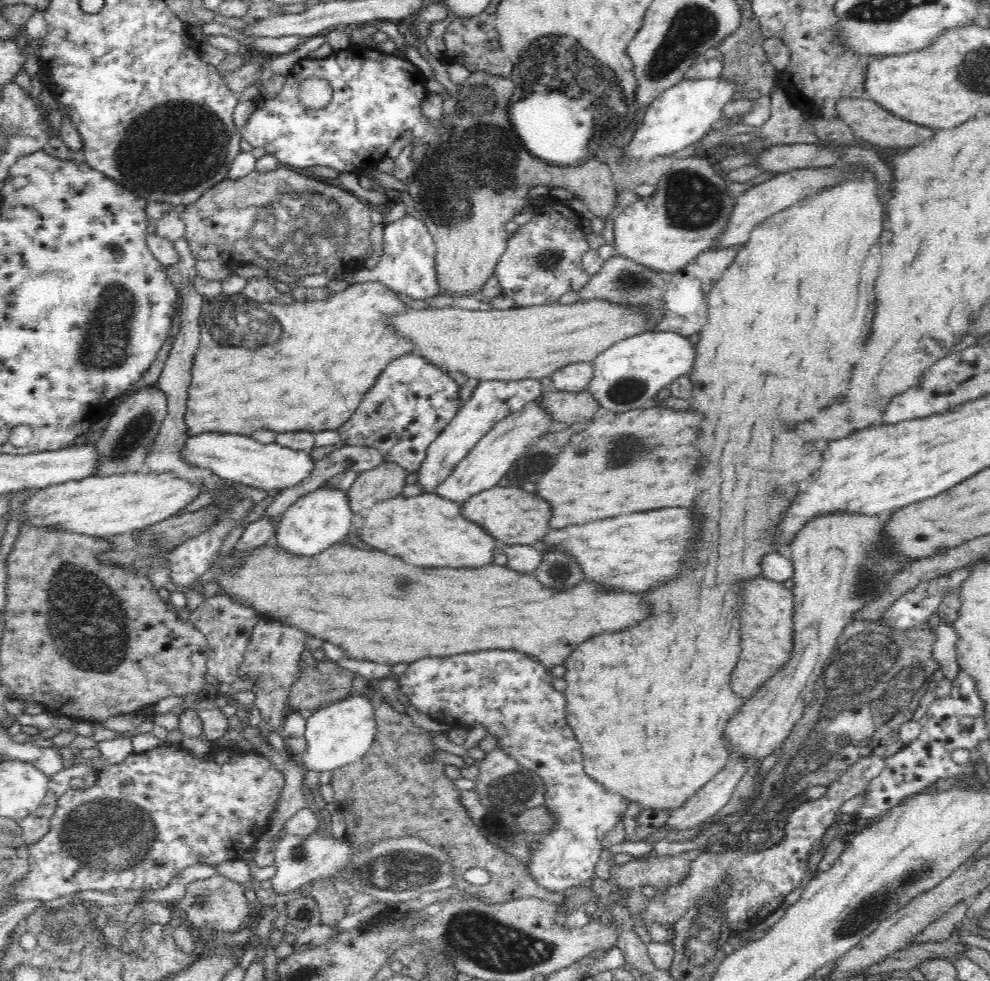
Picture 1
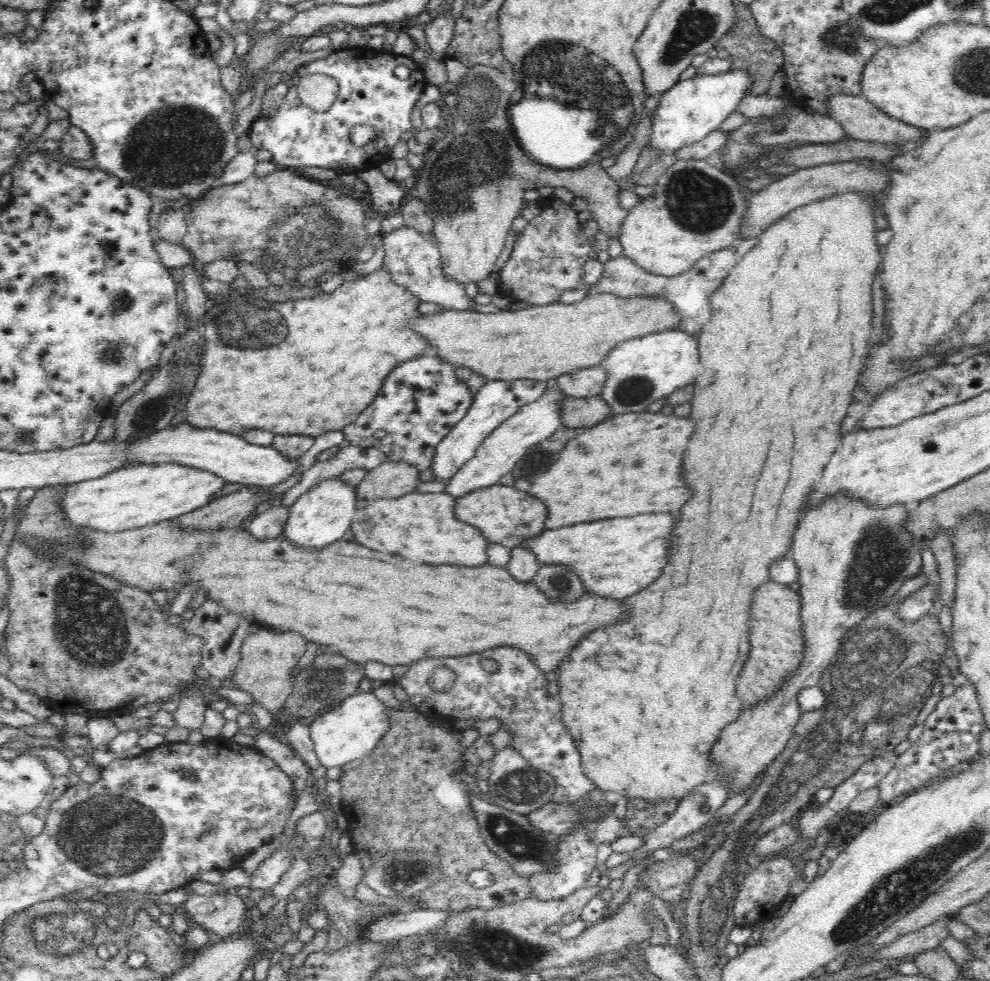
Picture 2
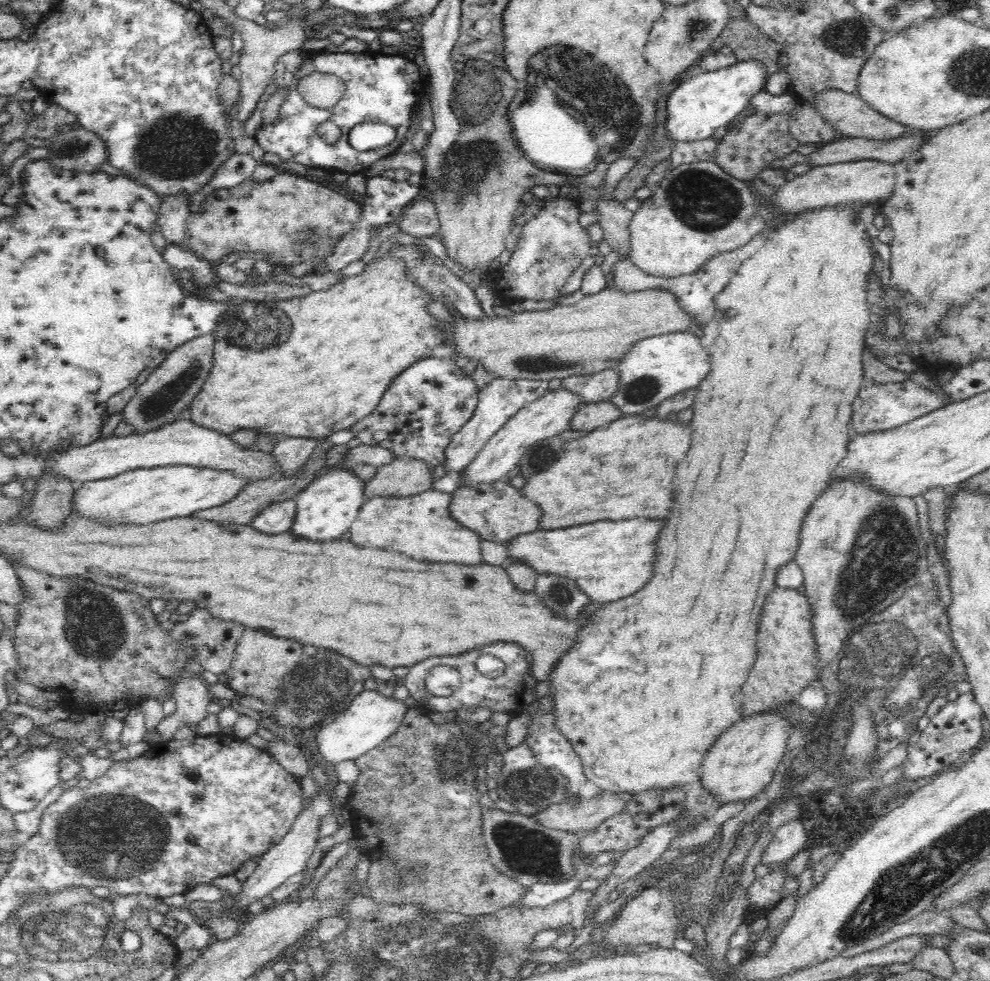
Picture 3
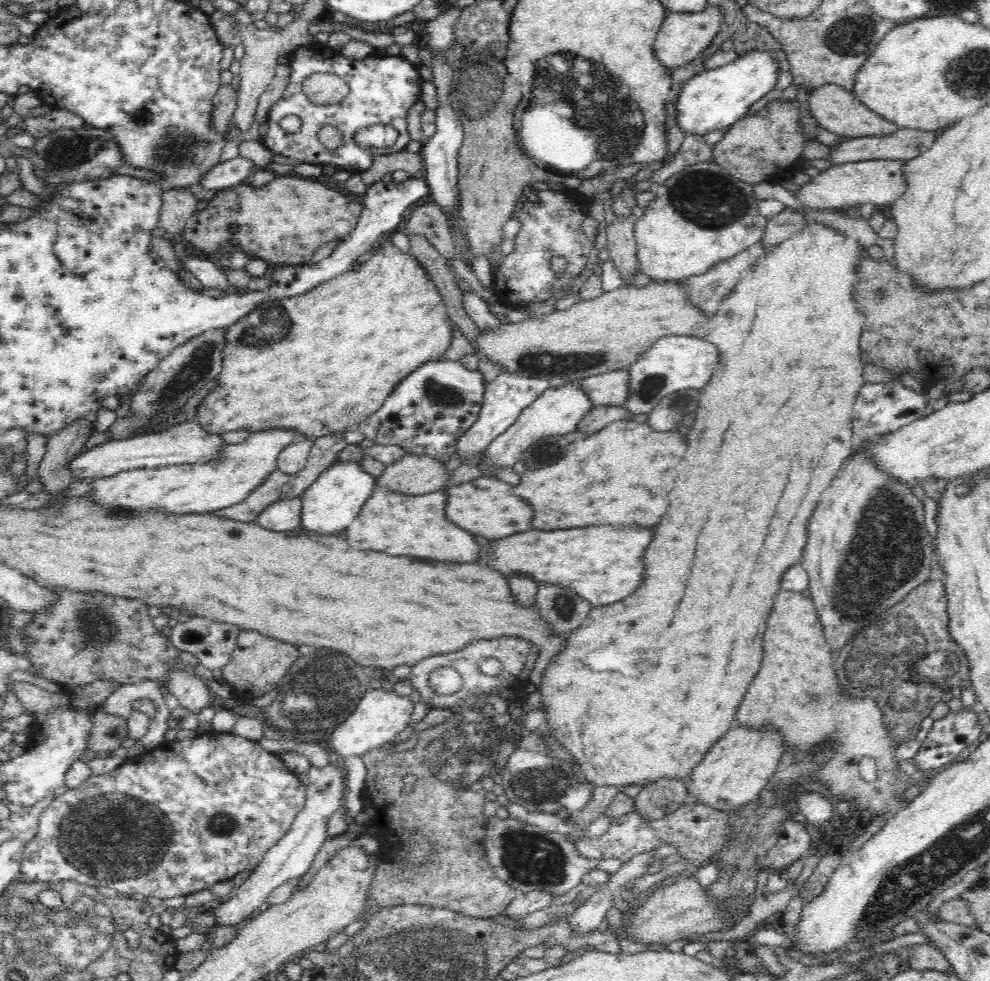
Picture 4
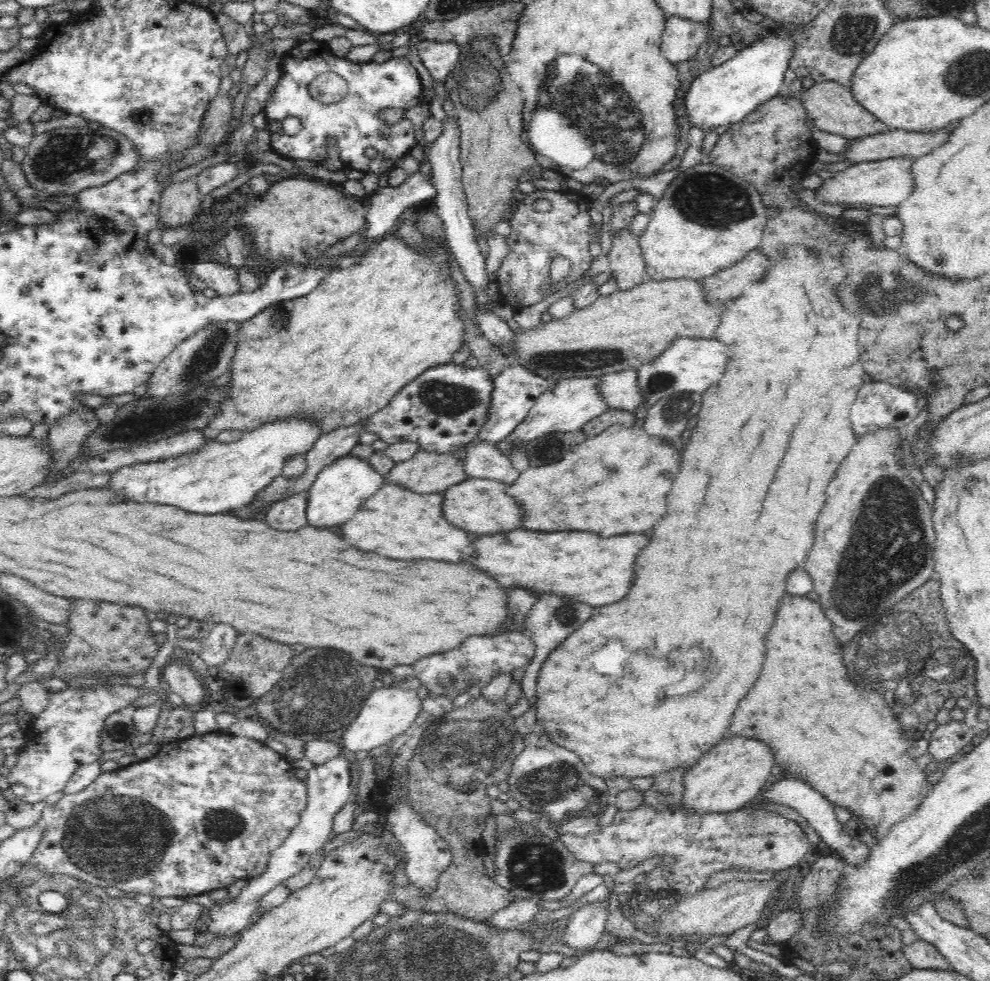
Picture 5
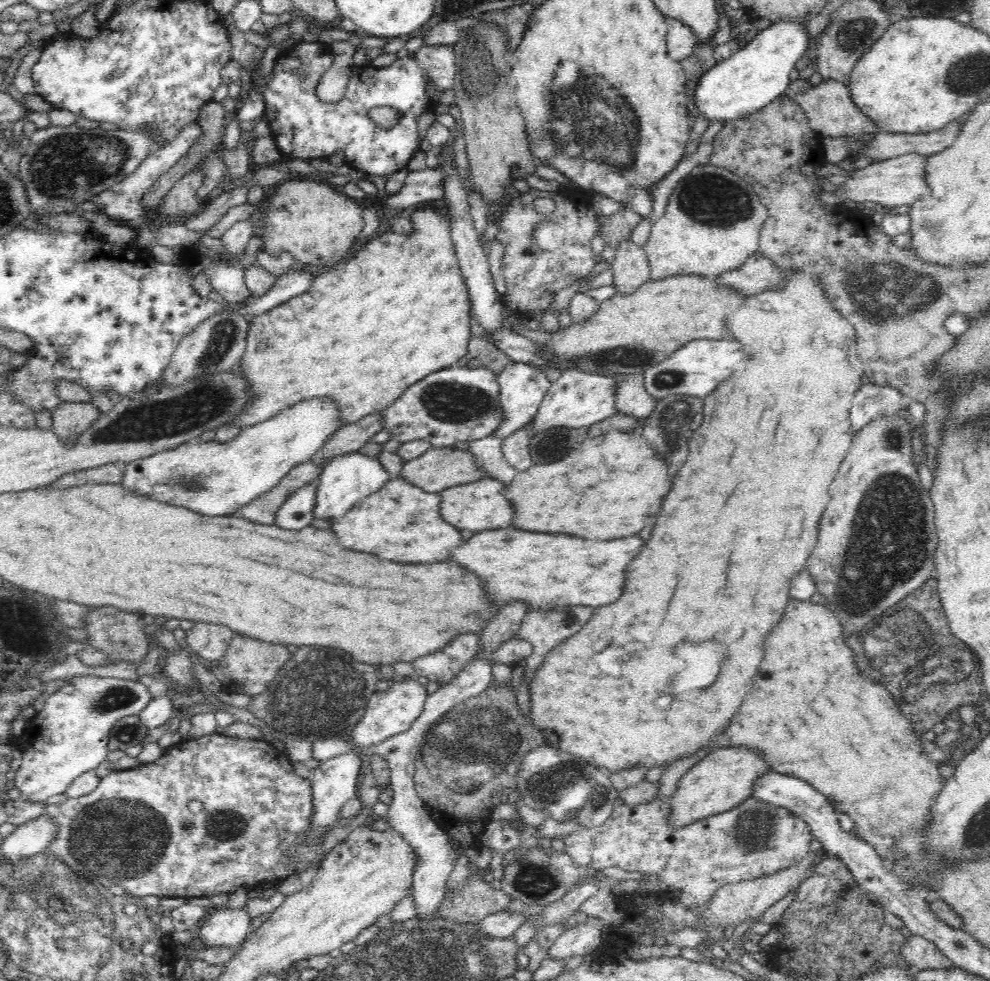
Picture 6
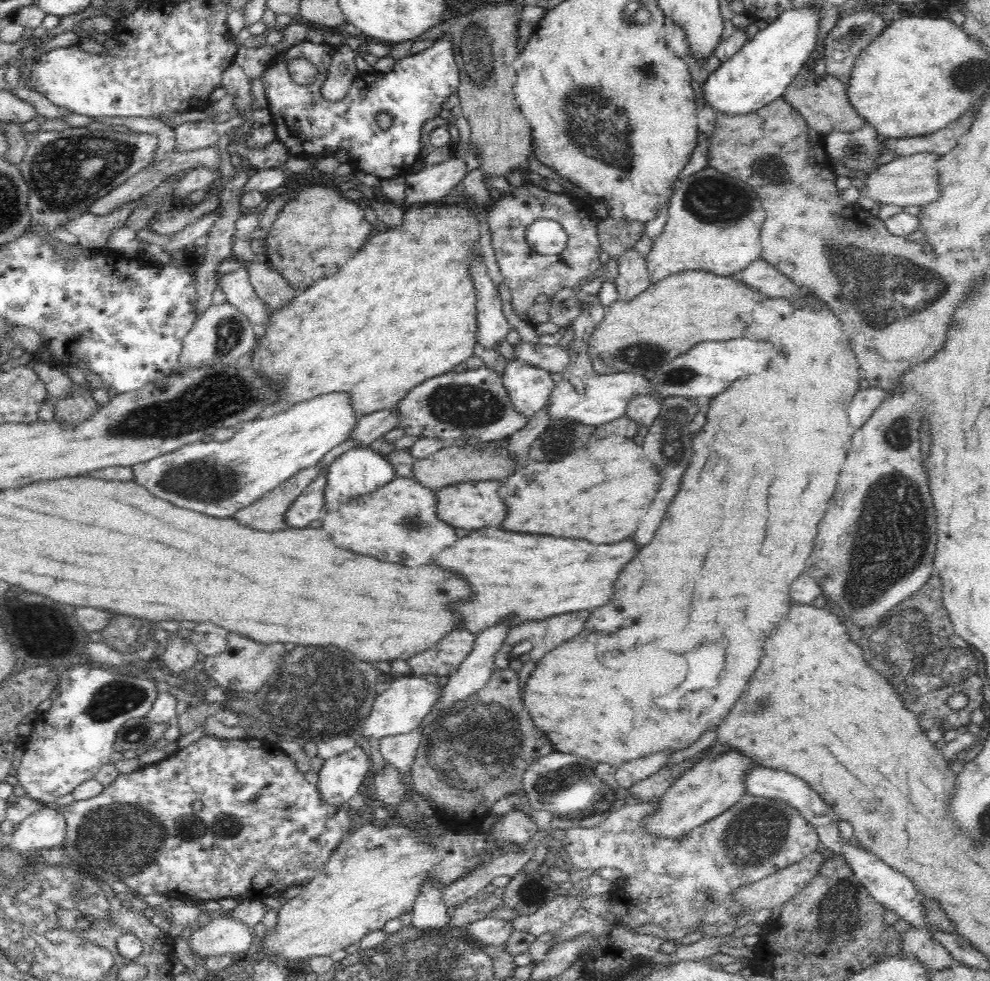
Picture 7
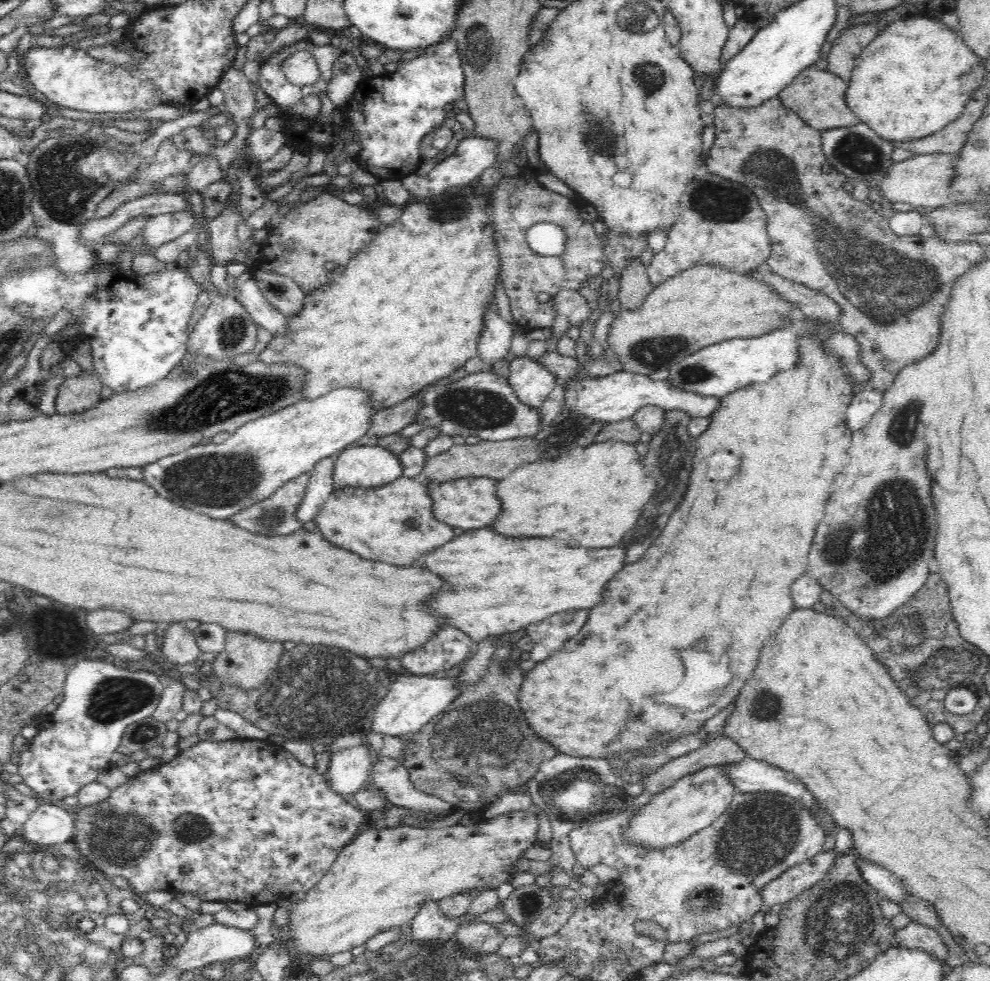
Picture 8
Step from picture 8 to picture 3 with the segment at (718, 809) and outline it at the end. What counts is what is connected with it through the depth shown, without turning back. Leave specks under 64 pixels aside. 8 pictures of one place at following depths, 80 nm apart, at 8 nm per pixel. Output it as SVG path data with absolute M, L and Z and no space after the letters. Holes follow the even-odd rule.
M785 706L780 709L782 713L766 711L742 716L718 736L707 752L701 763L703 774L699 783L715 795L720 806L748 801L772 782L792 729L792 723L784 715Z

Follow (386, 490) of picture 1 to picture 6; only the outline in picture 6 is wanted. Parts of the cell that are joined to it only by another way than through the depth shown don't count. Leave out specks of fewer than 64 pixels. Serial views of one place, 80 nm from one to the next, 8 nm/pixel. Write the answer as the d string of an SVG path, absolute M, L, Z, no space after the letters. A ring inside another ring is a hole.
M454 447L428 449L421 455L412 460L406 461L402 465L399 477L407 480L410 484L425 490L426 492L440 493L446 488L454 485L466 484L470 481L480 480L489 477L483 471L477 468L476 461L470 451L458 450Z

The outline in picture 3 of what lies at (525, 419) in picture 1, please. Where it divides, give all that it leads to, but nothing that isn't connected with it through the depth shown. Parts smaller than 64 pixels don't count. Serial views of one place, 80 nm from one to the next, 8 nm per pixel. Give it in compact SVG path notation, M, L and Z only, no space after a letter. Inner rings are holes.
M560 387L556 390L548 390L542 398L527 404L521 408L514 416L511 416L492 438L486 442L478 456L470 461L470 464L463 468L463 477L459 482L462 486L472 486L475 484L490 484L503 480L504 477L514 470L527 451L536 443L553 438L572 426L572 418L578 407L584 402L577 394Z

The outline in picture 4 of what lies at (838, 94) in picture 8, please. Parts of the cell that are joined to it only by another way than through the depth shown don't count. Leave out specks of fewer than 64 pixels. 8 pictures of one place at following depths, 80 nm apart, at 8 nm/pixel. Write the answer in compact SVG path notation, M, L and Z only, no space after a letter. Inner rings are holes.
M824 84L824 86L809 94L807 102L808 107L810 107L810 113L814 115L818 125L828 130L828 132L836 134L841 139L860 138L863 136L888 136L898 132L896 124L890 124L888 120L882 120L856 95L836 84Z

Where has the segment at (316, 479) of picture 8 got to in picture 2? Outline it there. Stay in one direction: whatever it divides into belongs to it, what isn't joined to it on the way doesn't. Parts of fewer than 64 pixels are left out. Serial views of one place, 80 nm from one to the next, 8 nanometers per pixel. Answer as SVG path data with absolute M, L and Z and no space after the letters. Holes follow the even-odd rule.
M275 504L270 509L256 515L247 531L258 540L268 540L282 535L288 520L289 506Z

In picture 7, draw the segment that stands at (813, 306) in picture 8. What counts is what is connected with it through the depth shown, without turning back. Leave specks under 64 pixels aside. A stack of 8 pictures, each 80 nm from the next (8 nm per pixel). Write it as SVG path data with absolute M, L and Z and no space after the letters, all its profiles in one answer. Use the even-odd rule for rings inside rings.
M764 257L753 260L746 268L731 276L766 296L784 296L784 298L792 300L798 294L796 286L790 282L790 278L780 274L776 267L768 263Z

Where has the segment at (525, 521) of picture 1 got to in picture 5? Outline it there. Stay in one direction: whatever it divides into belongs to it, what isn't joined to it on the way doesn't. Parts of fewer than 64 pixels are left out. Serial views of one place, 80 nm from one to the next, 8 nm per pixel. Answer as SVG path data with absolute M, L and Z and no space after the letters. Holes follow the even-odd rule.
M471 478L448 487L442 492L444 518L450 524L474 534L502 534L518 530L522 528L524 510L510 494L506 494L508 486L505 482L490 478Z

